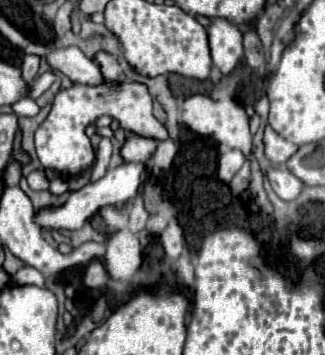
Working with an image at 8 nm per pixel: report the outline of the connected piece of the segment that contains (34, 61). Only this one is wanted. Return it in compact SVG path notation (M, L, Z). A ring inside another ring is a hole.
M24 56L22 66L20 66L24 82L32 82L32 80L36 78L36 74L38 74L38 64L40 64L40 58L36 58L36 56Z

